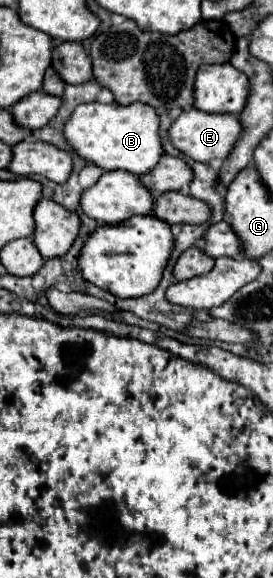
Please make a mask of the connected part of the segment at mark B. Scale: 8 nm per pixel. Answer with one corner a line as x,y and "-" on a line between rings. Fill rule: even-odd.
80,104
74,108
72,116
64,124
64,138
72,152
76,152
86,162
102,170
126,170
130,174
142,176
152,170
162,158
162,144
158,138
158,114
150,106
116,106
112,104

